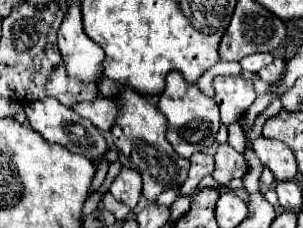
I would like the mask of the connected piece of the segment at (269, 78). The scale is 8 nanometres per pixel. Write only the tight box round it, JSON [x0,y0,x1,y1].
[259,57,285,83]

